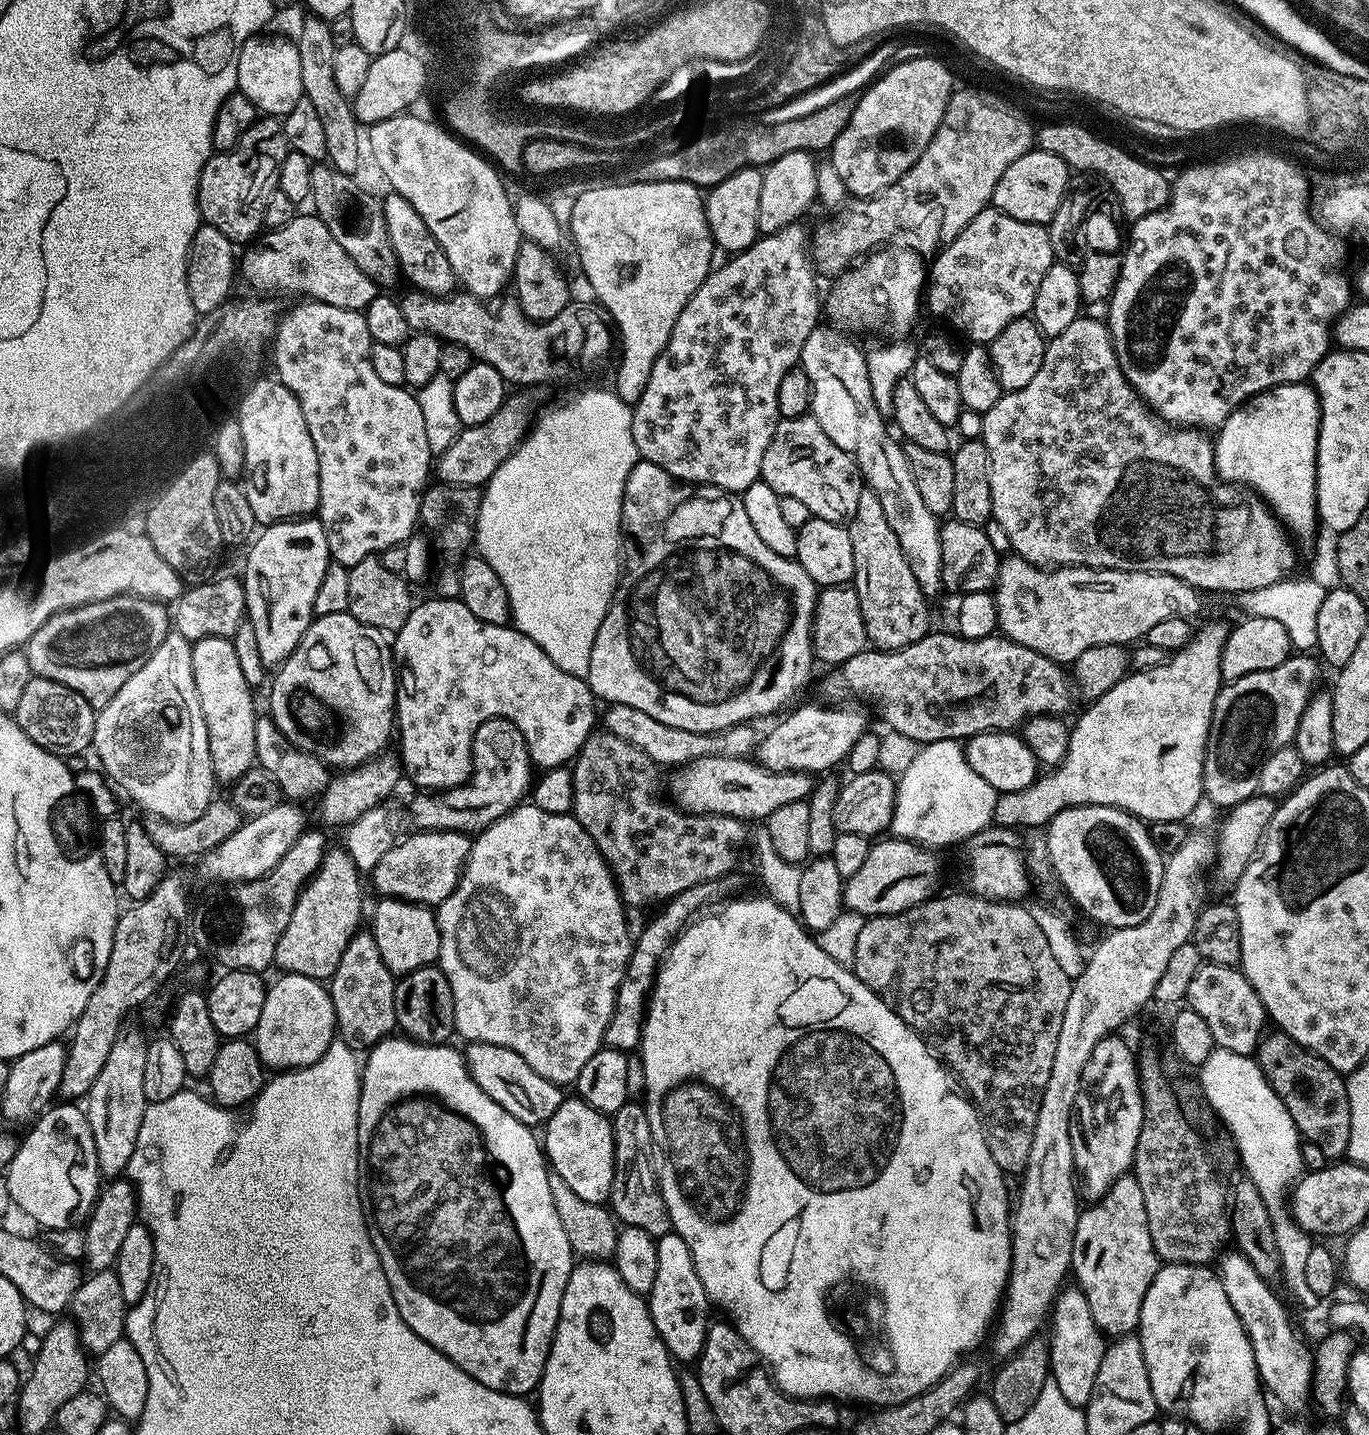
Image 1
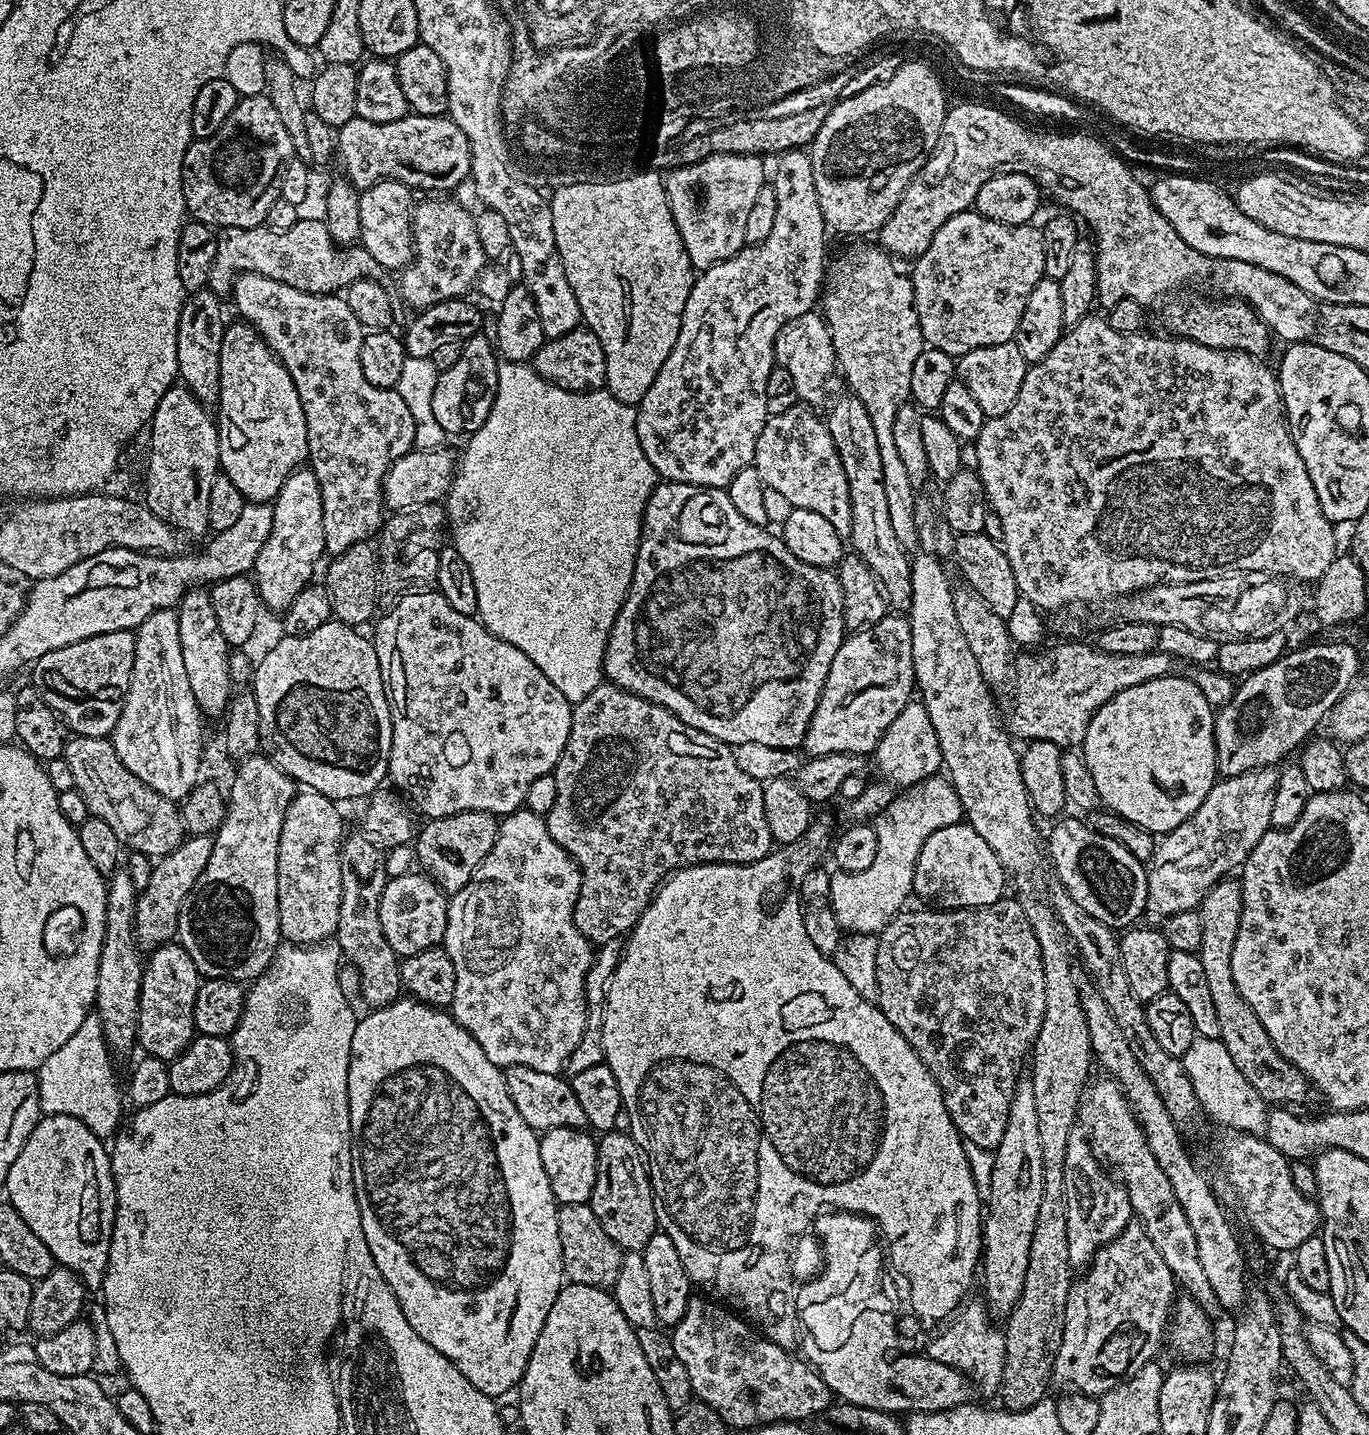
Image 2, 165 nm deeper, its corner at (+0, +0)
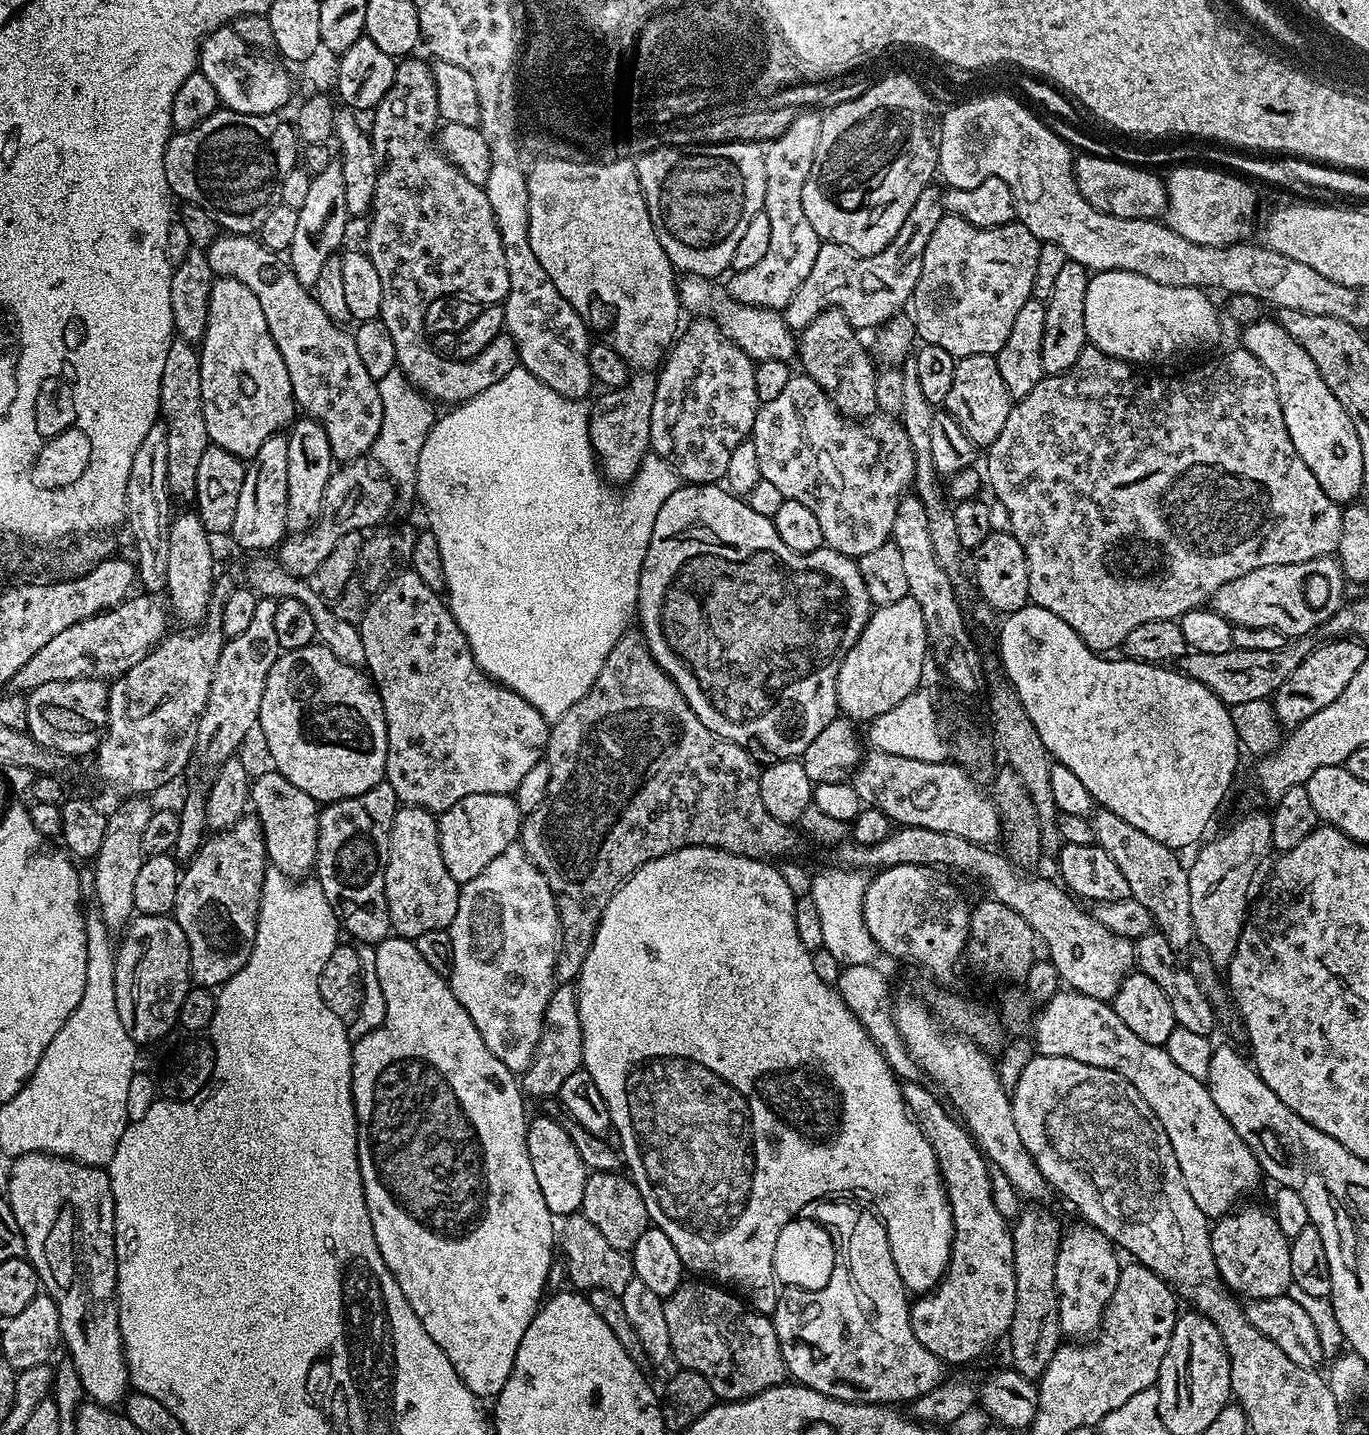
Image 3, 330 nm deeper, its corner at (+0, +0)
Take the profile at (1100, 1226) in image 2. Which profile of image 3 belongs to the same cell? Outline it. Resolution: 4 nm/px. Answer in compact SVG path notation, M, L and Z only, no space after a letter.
M1079 1222L1072 1229L1065 1231L1060 1238L1058 1262L1056 1263L1056 1293L1058 1294L1058 1318L1060 1331L1069 1341L1084 1342L1095 1337L1100 1331L1100 1324L1104 1320L1104 1312L1108 1308L1110 1298L1114 1294L1114 1286L1118 1286L1122 1260L1119 1260L1117 1249L1107 1236L1101 1234L1094 1225Z

